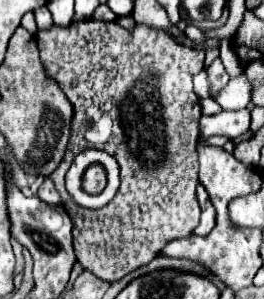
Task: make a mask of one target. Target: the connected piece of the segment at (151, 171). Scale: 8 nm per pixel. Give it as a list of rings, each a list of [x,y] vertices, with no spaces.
[[[82,20],[70,24],[66,28],[52,26],[42,34],[36,34],[40,60],[44,72],[58,82],[74,110],[88,108],[90,104],[98,104],[102,112],[106,112],[112,122],[112,136],[104,142],[104,150],[116,158],[120,164],[120,188],[116,192],[116,200],[110,200],[100,210],[82,210],[74,202],[70,202],[70,194],[64,188],[64,174],[68,172],[72,160],[82,150],[90,148],[90,142],[80,134],[72,134],[68,142],[68,150],[60,166],[50,174],[56,190],[62,196],[70,212],[70,220],[74,224],[74,254],[82,268],[90,270],[94,276],[106,282],[116,282],[126,274],[134,272],[140,266],[146,266],[164,246],[166,242],[182,236],[190,236],[192,230],[200,222],[200,206],[196,200],[196,184],[198,184],[198,156],[196,144],[200,138],[198,120],[202,116],[198,106],[198,96],[192,90],[192,78],[204,68],[204,52],[186,48],[174,42],[168,34],[150,30],[146,26],[136,26],[132,32],[124,30],[118,22],[102,22],[102,20]]]

